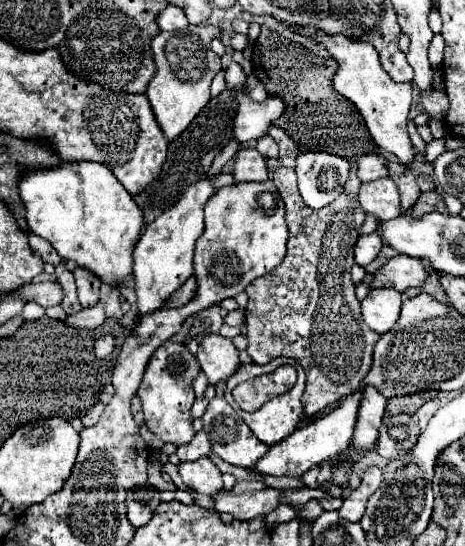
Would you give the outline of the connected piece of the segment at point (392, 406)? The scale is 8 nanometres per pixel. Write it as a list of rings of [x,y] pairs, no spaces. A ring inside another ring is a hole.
[[[424,391],[424,393],[412,393],[412,395],[404,395],[404,397],[394,397],[388,401],[386,405],[386,413],[394,415],[394,413],[414,413],[418,407],[422,407],[428,399],[432,399],[436,395],[436,391]]]

